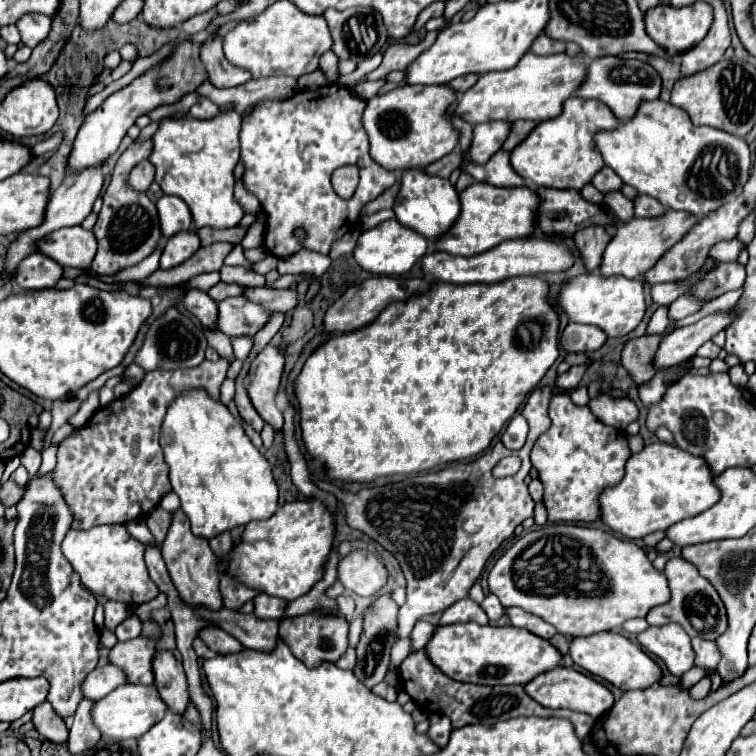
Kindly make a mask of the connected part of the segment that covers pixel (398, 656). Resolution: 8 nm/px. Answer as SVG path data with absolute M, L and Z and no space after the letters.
M399 639L399 641L391 647L391 665L389 665L389 669L391 669L393 673L399 673L399 665L401 665L403 659L409 655L409 649L411 649L409 639Z

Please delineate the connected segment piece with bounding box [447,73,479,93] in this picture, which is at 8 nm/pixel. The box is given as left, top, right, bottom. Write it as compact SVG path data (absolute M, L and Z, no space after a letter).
M463 75L463 77L457 77L457 79L453 79L451 83L447 83L449 87L453 87L455 91L459 91L459 93L465 93L467 89L471 89L471 85L475 85L475 81L479 79L479 75Z

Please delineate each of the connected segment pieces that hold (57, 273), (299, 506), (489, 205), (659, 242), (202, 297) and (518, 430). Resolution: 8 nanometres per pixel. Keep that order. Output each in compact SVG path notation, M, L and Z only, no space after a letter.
M31 253L19 263L13 279L23 291L35 291L35 289L55 287L61 275L63 269L59 263L45 257L43 253Z
M317 499L291 501L281 507L271 519L251 521L239 543L239 549L229 553L227 573L231 571L245 585L291 601L309 593L323 577L323 563L327 563L335 541L335 519L329 507Z
M471 183L467 189L459 193L461 199L461 217L457 217L451 231L447 231L439 241L435 241L433 249L443 249L443 253L451 255L479 255L495 245L509 239L529 237L535 229L535 209L539 205L539 197L529 187L493 187L489 183Z
M667 209L667 213L661 219L633 219L625 225L621 225L615 233L615 237L611 239L611 243L605 247L603 253L603 261L601 261L601 275L613 277L613 275L623 275L627 279L637 279L641 277L647 269L651 269L659 257L671 249L701 217L691 217L687 213L681 211L673 211Z
M199 289L187 291L185 299L183 299L183 305L201 321L203 327L207 327L211 331L217 331L217 325L215 325L217 303L205 291L199 291Z
M515 415L515 417L511 419L511 423L507 425L507 429L505 429L505 433L503 433L503 437L501 437L501 443L503 443L507 449L517 451L517 449L523 447L525 437L527 437L527 431L529 431L529 427L527 427L525 417L523 417L523 415Z

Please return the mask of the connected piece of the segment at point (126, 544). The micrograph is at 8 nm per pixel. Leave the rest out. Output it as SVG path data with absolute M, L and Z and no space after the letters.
M99 525L89 531L71 529L63 541L63 555L79 573L81 583L95 595L103 595L125 605L141 605L159 595L145 567L145 545L127 533L125 525Z

